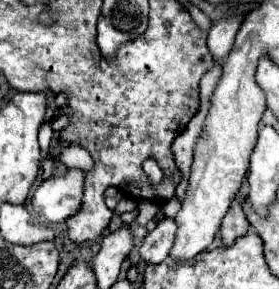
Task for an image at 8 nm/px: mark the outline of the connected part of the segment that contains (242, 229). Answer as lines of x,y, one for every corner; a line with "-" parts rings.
243,182
243,186
241,186
239,194
235,196
229,212
223,218
223,224
221,224
221,248
231,246
237,238
247,234
247,230
249,230
249,222
247,222
245,210
243,210
243,202
247,200
247,190
249,190
249,184

